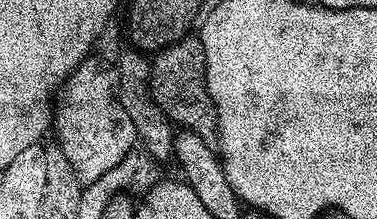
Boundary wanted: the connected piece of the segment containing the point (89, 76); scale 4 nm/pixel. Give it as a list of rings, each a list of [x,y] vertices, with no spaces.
[[[83,58],[82,64],[66,78],[56,96],[56,110],[52,115],[52,127],[58,130],[57,142],[84,185],[104,177],[108,169],[128,158],[138,137],[132,117],[124,113],[124,105],[118,100],[117,66],[94,58]]]

